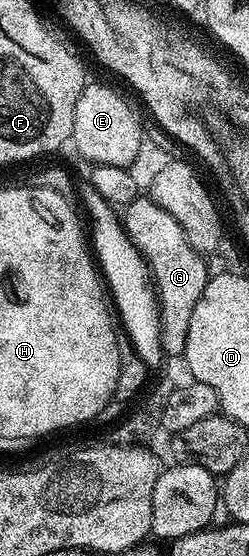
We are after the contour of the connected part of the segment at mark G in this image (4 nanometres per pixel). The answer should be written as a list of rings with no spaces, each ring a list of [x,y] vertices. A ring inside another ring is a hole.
[[[141,194],[125,205],[121,212],[123,229],[142,254],[153,281],[155,295],[159,302],[159,333],[163,351],[168,357],[182,357],[185,338],[189,338],[189,318],[193,318],[193,306],[201,298],[209,279],[204,257],[185,238],[185,230],[177,226],[177,218],[169,210],[161,210],[150,195]]]

